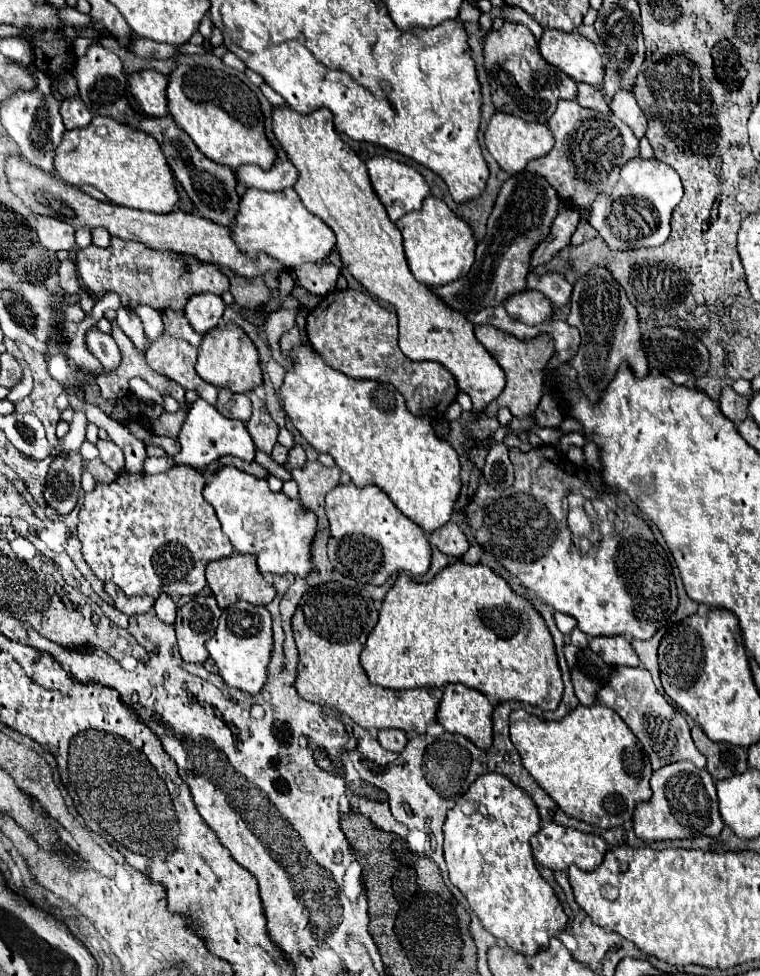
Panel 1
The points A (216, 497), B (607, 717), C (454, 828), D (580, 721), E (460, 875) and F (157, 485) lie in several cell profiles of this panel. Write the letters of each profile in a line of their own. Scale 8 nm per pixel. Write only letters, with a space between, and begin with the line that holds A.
A
B D
C E
F

